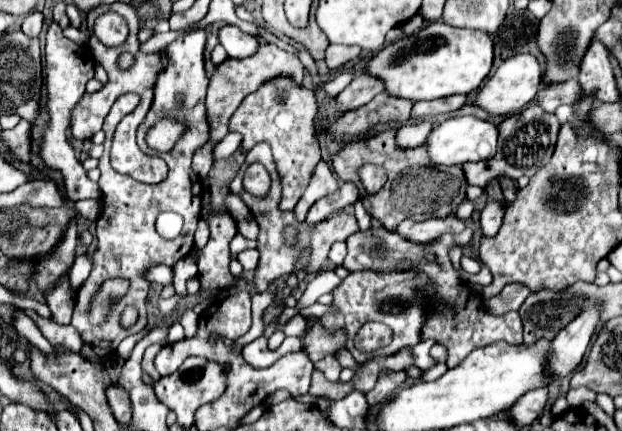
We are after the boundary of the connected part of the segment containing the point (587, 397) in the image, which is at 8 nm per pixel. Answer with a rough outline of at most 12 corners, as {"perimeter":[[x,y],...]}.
{"perimeter":[[586,387],[570,389],[566,399],[572,407],[594,401],[596,393]]}

